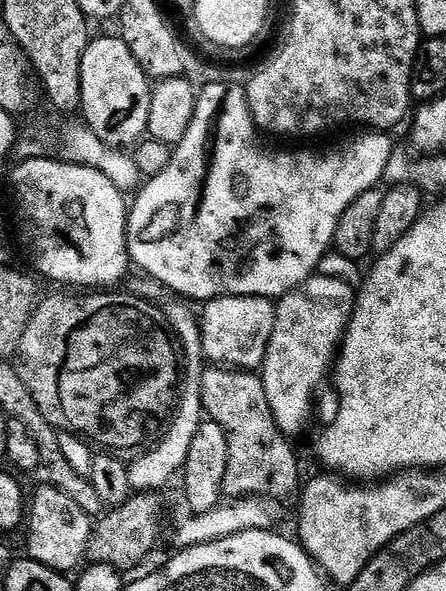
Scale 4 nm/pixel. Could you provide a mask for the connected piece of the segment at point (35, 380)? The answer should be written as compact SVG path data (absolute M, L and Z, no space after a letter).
M107 292L88 294L91 294L88 298L51 298L48 302L46 299L36 310L19 345L17 369L21 380L25 380L25 388L29 388L37 408L41 408L41 416L45 416L47 423L59 432L69 429L69 422L63 416L61 402L57 400L57 374L61 374L59 362L63 356L67 356L67 352L61 350L65 350L73 330L87 322L91 316L95 316L103 308L103 304L107 304Z

